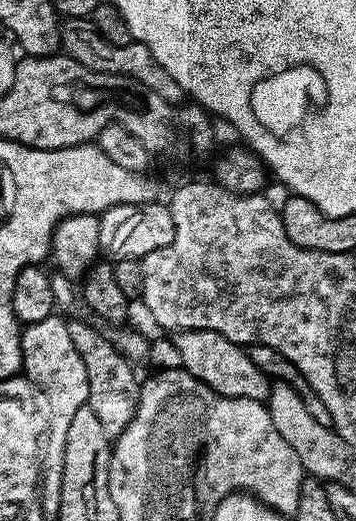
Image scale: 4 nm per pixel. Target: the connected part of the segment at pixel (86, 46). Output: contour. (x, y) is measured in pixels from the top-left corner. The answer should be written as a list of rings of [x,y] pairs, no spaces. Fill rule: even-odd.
[[[62,18],[60,25],[62,27],[60,50],[67,58],[84,64],[84,68],[89,70],[135,78],[140,84],[152,88],[152,92],[164,96],[164,100],[169,102],[178,104],[183,101],[184,95],[180,84],[176,84],[176,80],[172,80],[168,72],[164,72],[162,65],[154,59],[152,52],[143,42],[134,41],[121,46],[109,43],[108,40],[102,38],[90,18]]]

